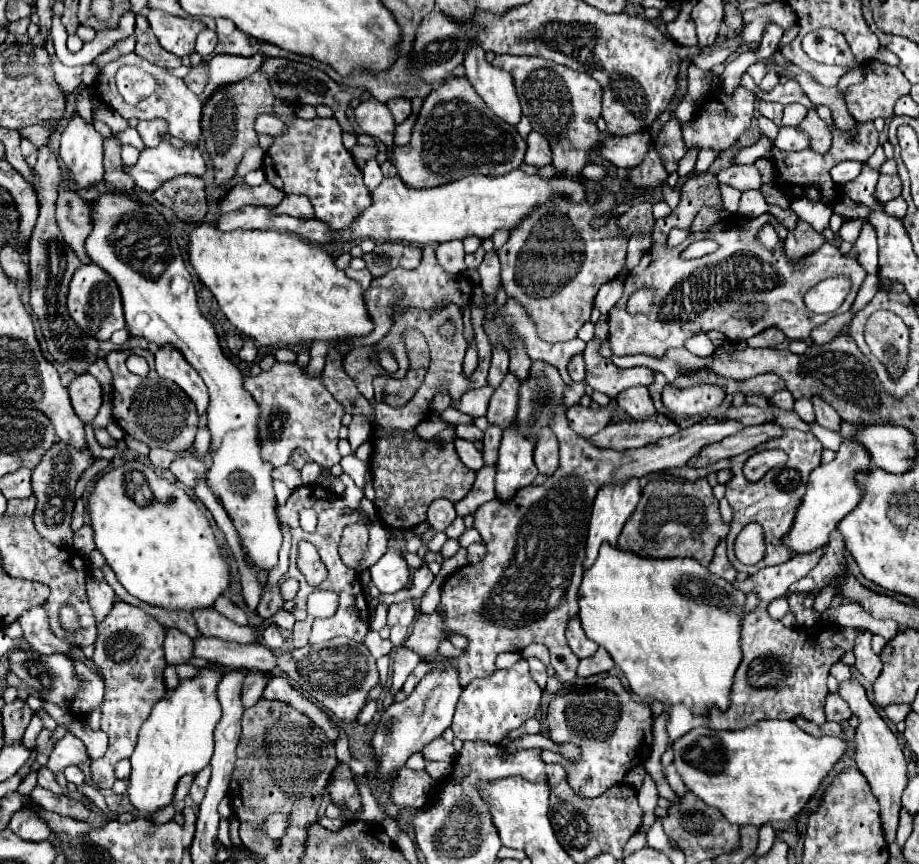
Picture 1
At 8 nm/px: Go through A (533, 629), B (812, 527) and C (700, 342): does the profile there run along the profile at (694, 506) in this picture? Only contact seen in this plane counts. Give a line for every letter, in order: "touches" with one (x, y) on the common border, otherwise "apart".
A: touches (655, 472)
B: apart
C: apart

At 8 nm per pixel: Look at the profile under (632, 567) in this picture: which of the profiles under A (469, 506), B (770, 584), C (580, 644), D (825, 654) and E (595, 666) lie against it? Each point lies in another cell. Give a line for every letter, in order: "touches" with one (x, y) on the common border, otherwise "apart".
A: apart
B: touches (737, 589)
C: touches (584, 632)
D: touches (733, 676)
E: touches (608, 654)

